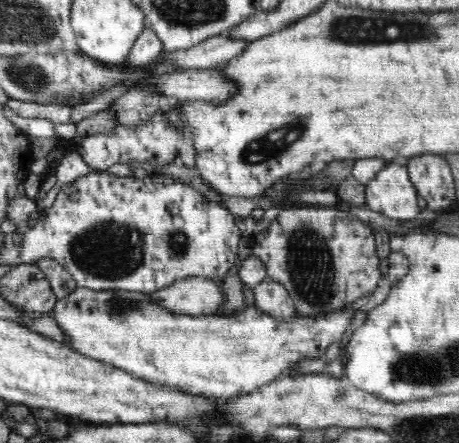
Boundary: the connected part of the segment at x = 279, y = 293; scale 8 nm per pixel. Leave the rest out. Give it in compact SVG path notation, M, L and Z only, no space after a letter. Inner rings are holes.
M266 277L262 284L252 289L255 307L278 320L289 320L297 313L289 292L281 285Z

